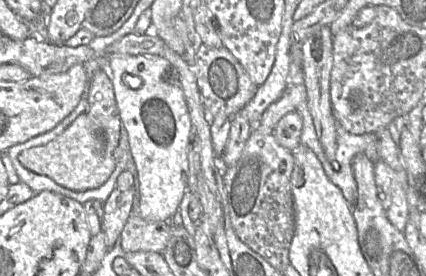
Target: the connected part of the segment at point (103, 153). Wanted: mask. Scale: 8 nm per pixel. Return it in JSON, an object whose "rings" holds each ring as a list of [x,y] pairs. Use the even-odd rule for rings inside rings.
{"rings":[[[87,113],[80,114],[56,139],[44,146],[27,149],[19,155],[27,169],[45,175],[72,191],[87,191],[102,186],[115,169],[113,152],[106,147],[103,134]]]}

